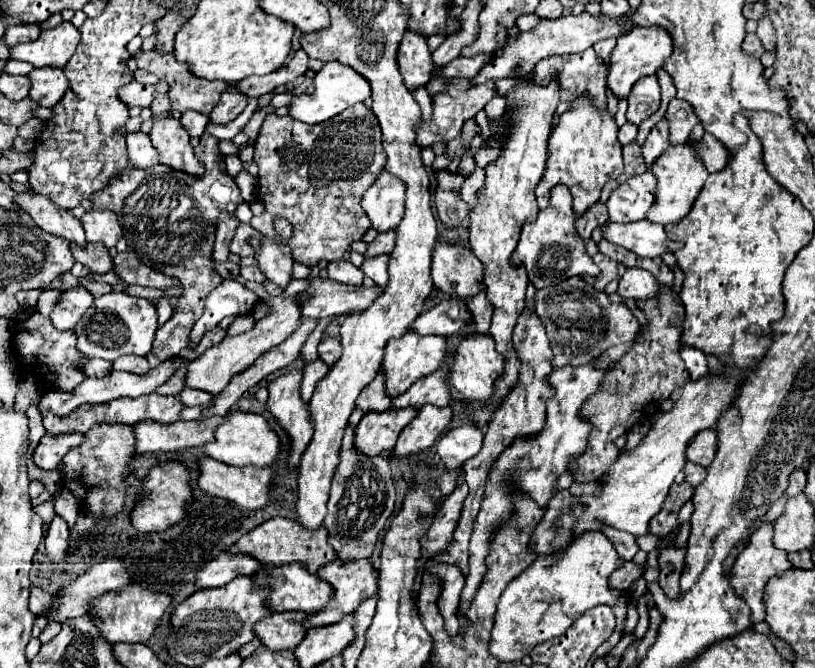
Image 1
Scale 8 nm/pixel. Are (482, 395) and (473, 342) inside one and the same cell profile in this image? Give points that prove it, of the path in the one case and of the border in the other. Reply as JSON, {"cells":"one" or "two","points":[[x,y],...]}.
{"cells":"one","points":[[477,383],[477,369]]}

